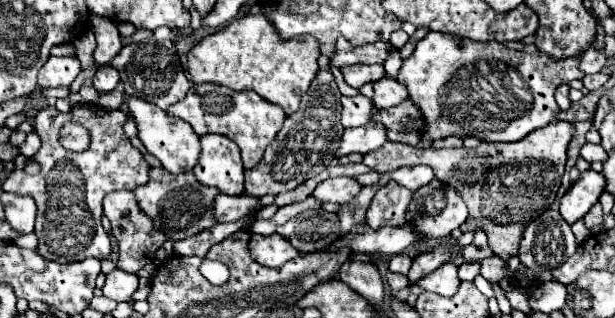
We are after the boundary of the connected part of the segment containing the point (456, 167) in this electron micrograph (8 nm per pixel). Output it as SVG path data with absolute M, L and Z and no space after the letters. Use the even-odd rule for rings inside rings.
M556 120L554 124L534 130L530 136L514 144L482 142L478 148L416 150L414 146L386 142L382 148L368 152L364 156L364 164L376 172L392 172L402 166L418 164L430 166L436 174L434 178L446 186L454 186L468 206L468 218L460 230L484 230L494 254L508 262L518 254L524 226L530 224L532 218L538 218L554 202L564 174L566 148L572 134L574 126L570 122Z

